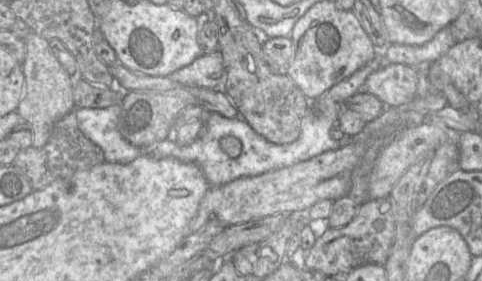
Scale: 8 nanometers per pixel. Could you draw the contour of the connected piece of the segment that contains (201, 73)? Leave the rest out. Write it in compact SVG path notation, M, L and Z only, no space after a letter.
M217 49L209 54L201 54L191 64L175 71L169 77L182 85L224 92L227 72L222 54Z

